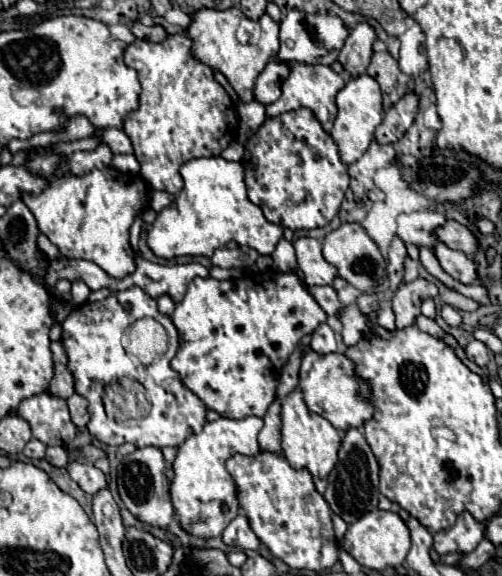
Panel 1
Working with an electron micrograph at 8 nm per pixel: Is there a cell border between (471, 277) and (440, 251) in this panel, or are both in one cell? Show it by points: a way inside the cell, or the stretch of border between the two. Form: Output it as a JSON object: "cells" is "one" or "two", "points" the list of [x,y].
{"cells":"one","points":[[458,262]]}

